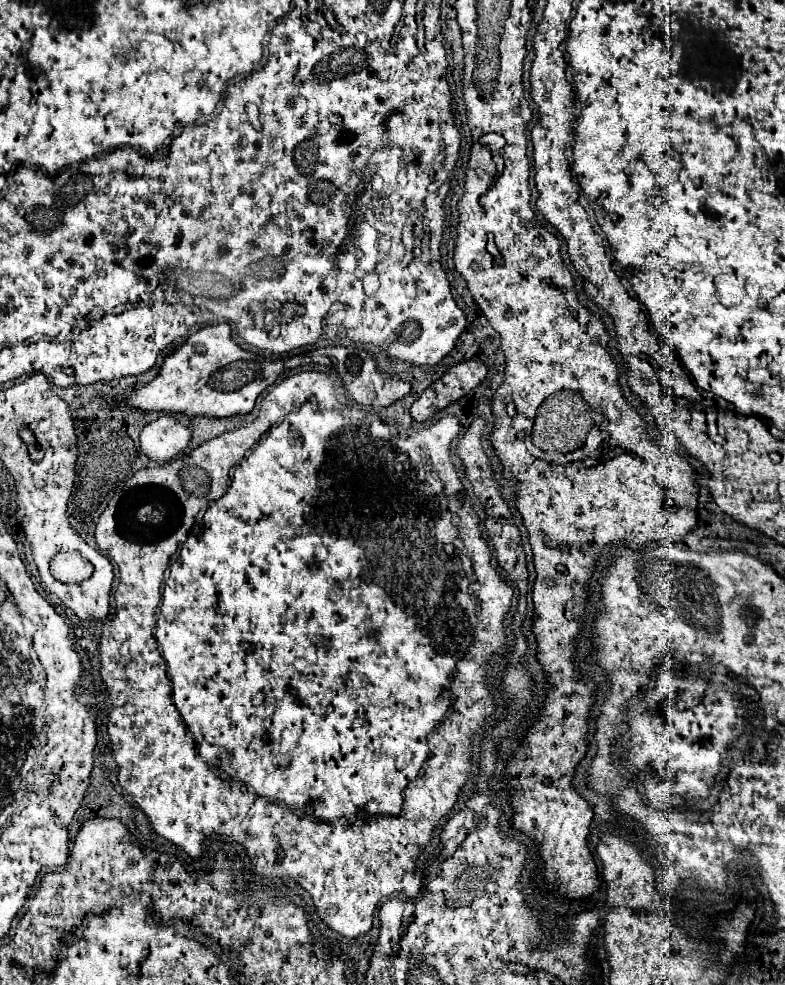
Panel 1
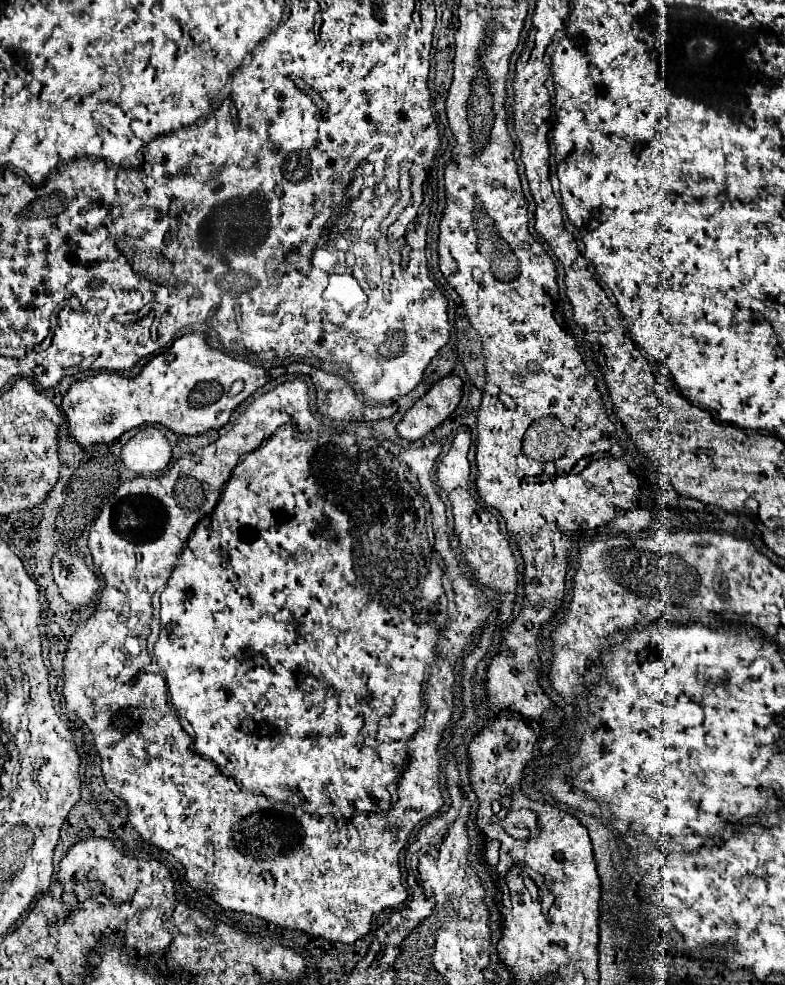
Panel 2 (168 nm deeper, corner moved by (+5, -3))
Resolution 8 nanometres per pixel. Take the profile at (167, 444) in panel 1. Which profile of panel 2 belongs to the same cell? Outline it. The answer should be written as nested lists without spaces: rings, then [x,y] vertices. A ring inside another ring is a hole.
[[[157,425],[143,427],[123,445],[123,463],[137,475],[163,471],[171,461],[171,443]]]

